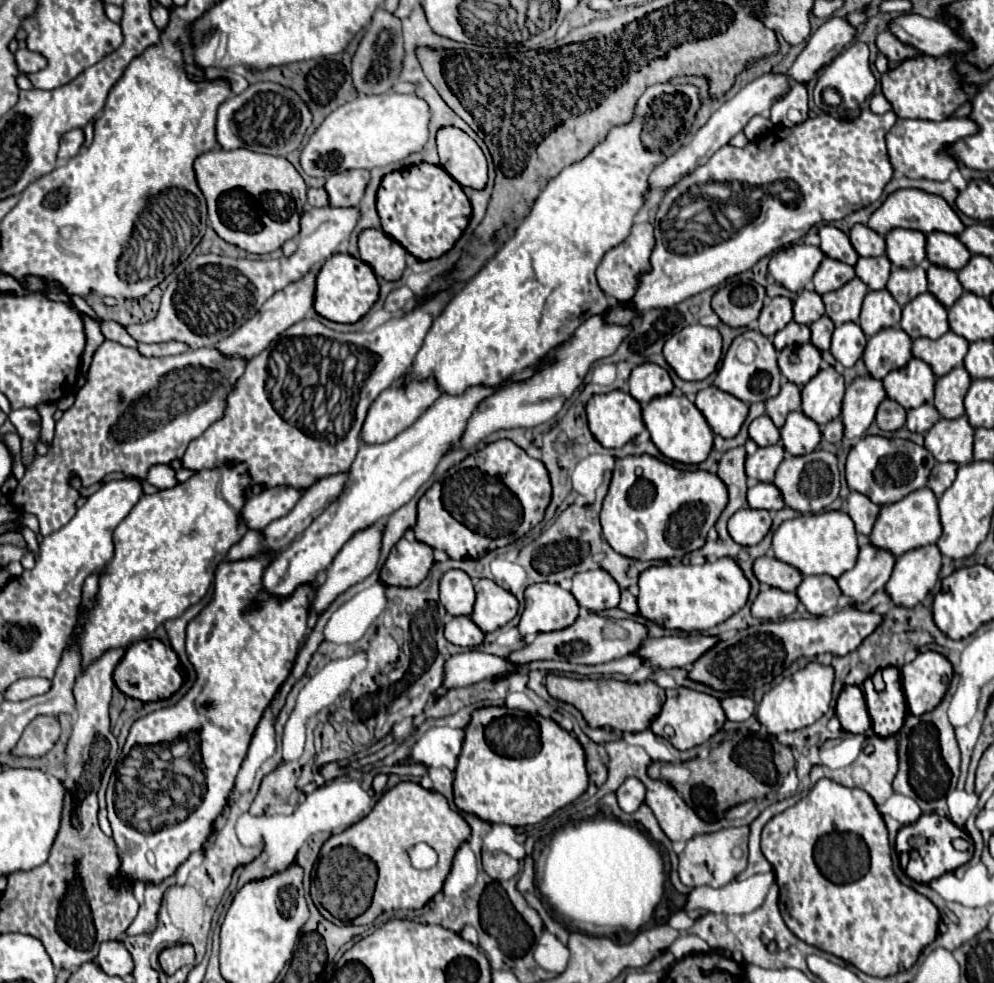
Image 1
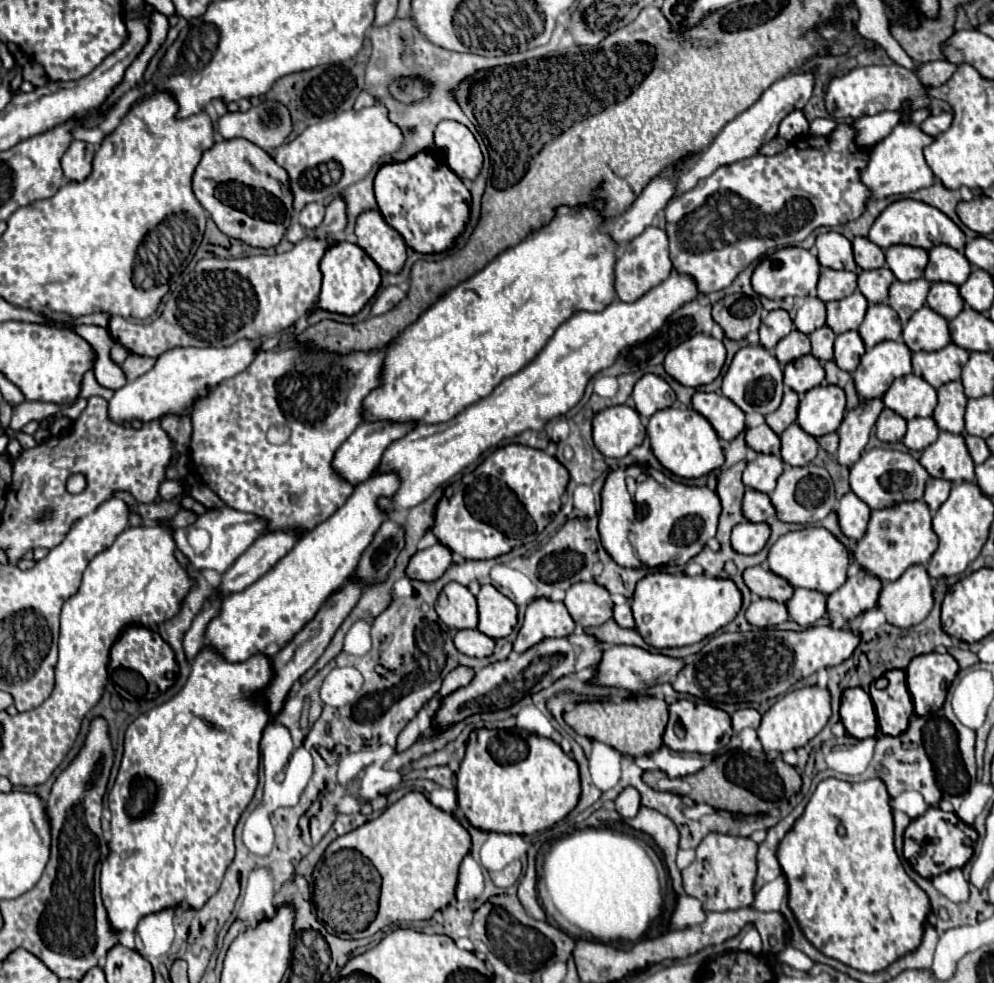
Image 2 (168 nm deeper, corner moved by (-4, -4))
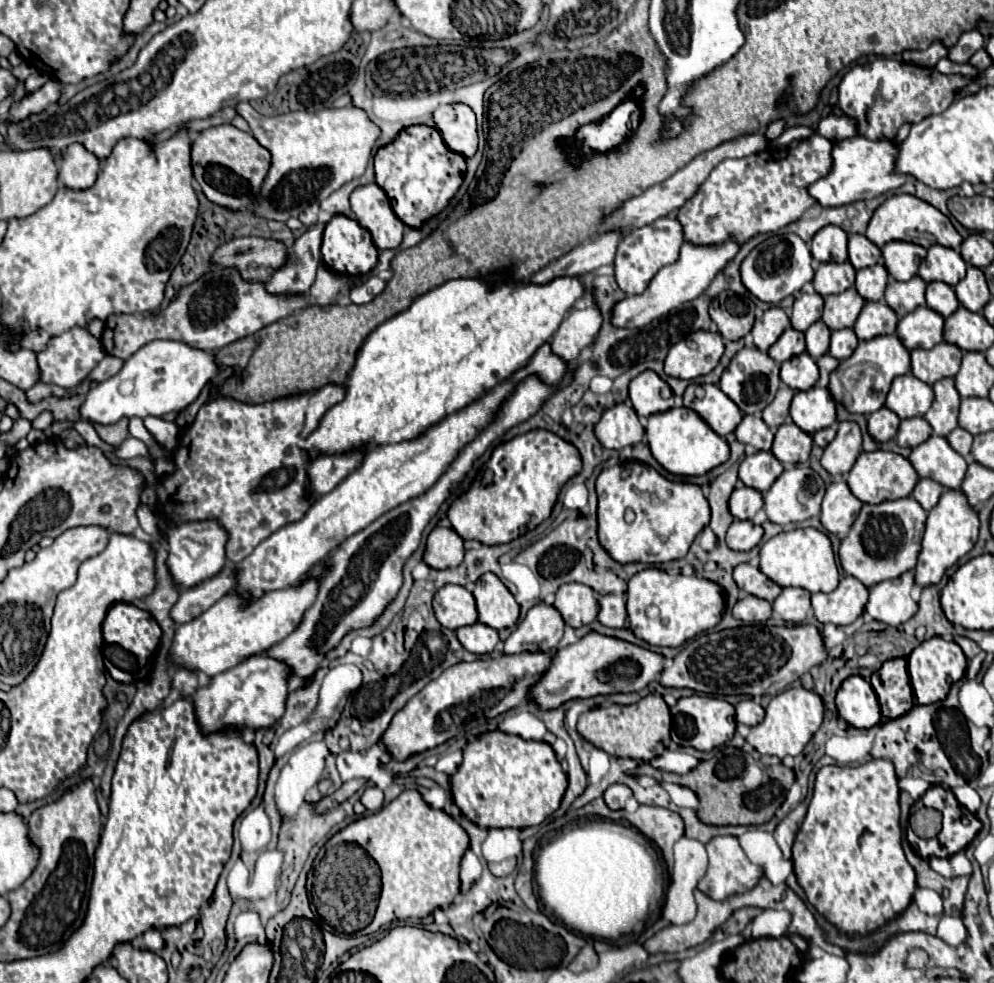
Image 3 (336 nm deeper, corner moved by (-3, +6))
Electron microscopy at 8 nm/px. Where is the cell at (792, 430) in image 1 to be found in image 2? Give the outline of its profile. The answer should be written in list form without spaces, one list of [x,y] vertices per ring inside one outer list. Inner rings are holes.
[[[796,422],[790,424],[782,434],[782,460],[788,466],[808,466],[818,452],[818,442],[810,434],[806,434]]]

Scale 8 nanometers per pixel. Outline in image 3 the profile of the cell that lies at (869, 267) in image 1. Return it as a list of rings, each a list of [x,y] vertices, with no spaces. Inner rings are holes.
[[[877,262],[875,266],[867,266],[857,270],[855,288],[865,300],[881,300],[885,294],[885,286],[889,280],[889,272],[885,270],[883,262]]]

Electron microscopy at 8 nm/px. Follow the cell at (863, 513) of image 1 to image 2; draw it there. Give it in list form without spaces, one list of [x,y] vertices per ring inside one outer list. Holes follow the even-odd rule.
[[[848,492],[840,498],[838,506],[836,506],[836,514],[838,514],[838,524],[844,536],[860,540],[862,532],[866,532],[866,524],[870,520],[870,508],[868,504],[864,504],[854,492]]]

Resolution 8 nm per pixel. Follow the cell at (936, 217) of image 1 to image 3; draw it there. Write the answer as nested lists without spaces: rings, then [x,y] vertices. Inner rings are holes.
[[[897,194],[897,196],[887,198],[875,210],[865,236],[879,248],[891,240],[905,240],[905,242],[919,244],[923,248],[929,248],[929,244],[941,244],[941,246],[957,250],[963,240],[961,234],[955,230],[955,226],[951,224],[951,220],[945,214],[941,214],[929,202],[921,202],[921,198],[913,198],[911,194]]]

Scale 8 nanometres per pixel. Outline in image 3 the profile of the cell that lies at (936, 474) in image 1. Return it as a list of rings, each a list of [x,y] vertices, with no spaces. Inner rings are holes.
[[[923,478],[923,480],[917,482],[917,486],[915,486],[915,490],[913,490],[913,498],[915,498],[925,510],[931,510],[931,508],[937,504],[937,500],[939,500],[939,496],[941,496],[943,490],[945,490],[945,488],[943,488],[939,482],[933,482],[931,478]]]

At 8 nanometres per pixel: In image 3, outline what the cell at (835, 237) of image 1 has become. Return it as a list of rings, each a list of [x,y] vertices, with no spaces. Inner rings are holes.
[[[839,226],[821,228],[811,240],[811,254],[817,262],[847,262],[847,234]]]

